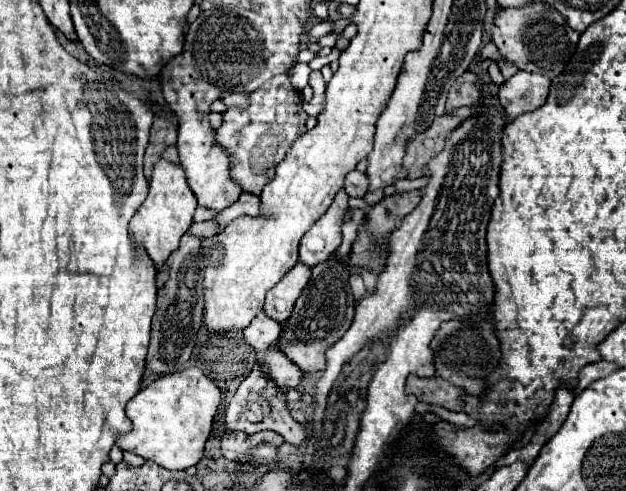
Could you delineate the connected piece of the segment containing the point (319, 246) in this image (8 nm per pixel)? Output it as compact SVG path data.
M340 190L334 196L332 206L326 214L304 234L300 242L300 262L314 268L316 264L328 260L342 242L342 220L344 212L348 212L348 194Z

